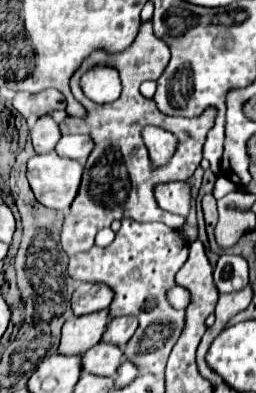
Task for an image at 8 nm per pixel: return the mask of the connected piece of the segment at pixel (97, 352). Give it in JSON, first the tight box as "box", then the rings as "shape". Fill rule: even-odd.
{"box":[84,343,122,375],"shape":[[[98,343],[96,347],[84,353],[84,371],[92,371],[94,375],[116,375],[116,369],[122,361],[122,349],[114,343]]]}

